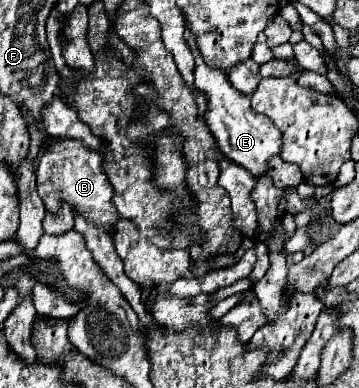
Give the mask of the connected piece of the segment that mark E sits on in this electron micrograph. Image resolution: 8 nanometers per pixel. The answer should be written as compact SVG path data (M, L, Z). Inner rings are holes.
M188 27L184 31L184 37L186 37L186 43L194 55L194 63L196 63L194 65L194 87L200 89L200 93L204 93L204 97L206 97L204 119L210 125L214 137L218 137L218 147L222 151L222 155L228 157L232 163L238 163L244 169L248 169L252 175L266 173L268 159L272 155L280 153L280 143L282 143L280 131L276 131L274 123L268 117L256 113L250 107L250 97L236 91L232 87L232 83L228 83L228 75L224 71L216 71L214 67L204 65L202 55L200 55L198 45L196 45L196 35Z

